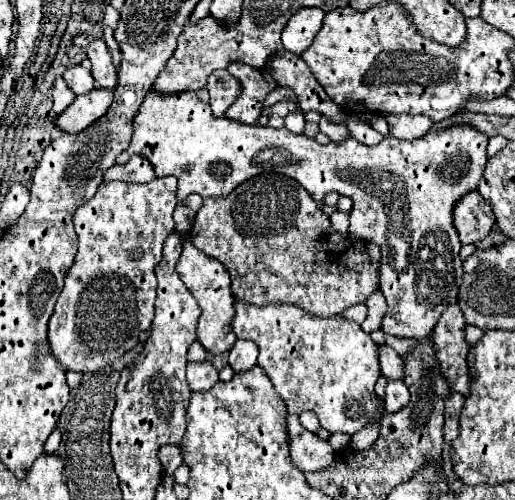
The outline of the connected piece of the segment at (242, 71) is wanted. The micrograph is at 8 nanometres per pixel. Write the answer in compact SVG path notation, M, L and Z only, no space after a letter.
M232 63L228 73L240 81L240 97L228 107L226 117L242 123L256 123L262 101L276 87L276 81L268 71L258 71L244 63Z

